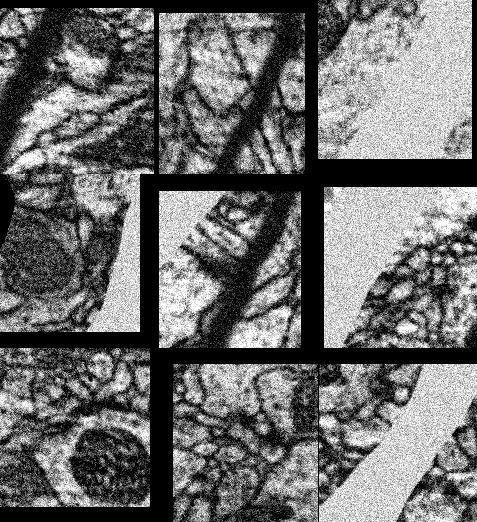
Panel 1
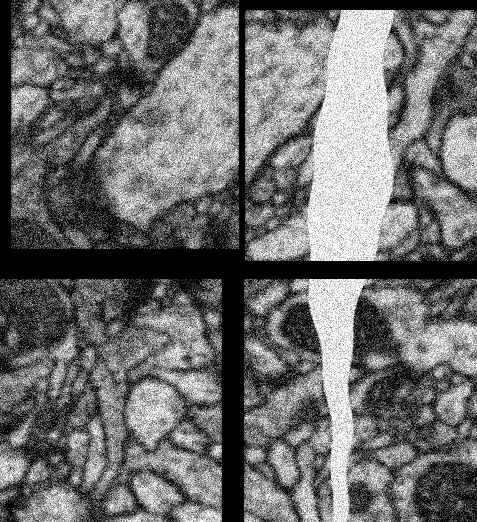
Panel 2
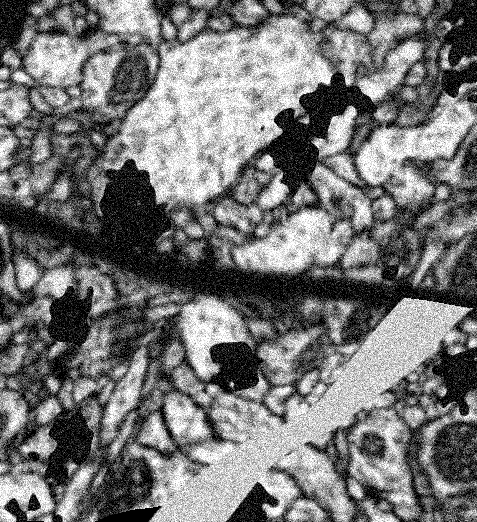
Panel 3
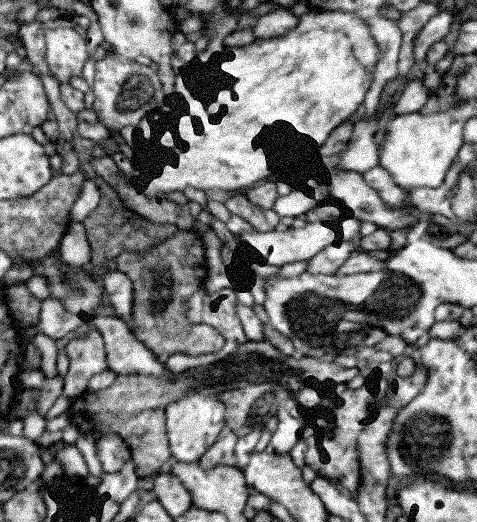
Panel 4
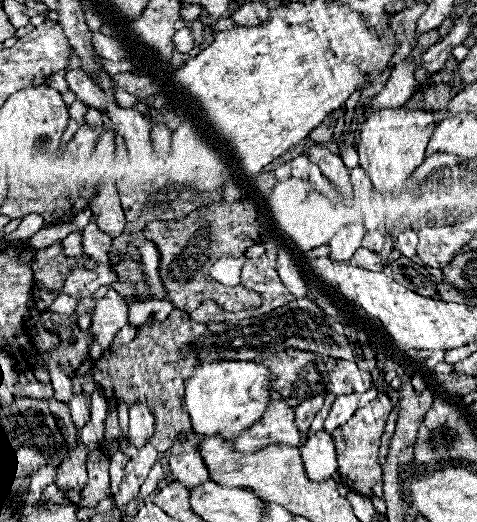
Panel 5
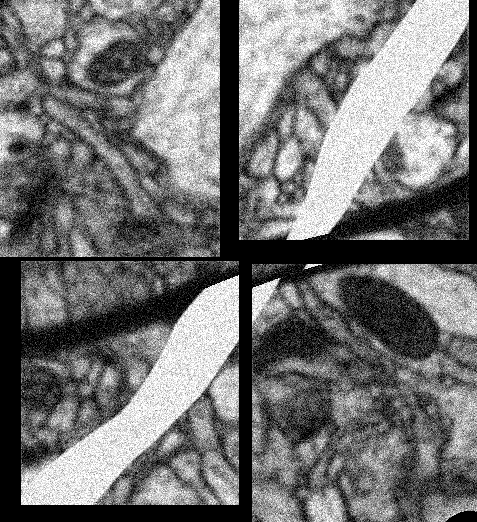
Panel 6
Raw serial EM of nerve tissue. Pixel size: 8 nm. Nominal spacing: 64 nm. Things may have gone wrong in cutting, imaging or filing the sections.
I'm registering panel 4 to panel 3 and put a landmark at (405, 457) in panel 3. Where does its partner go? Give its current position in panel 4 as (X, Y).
(363, 442)

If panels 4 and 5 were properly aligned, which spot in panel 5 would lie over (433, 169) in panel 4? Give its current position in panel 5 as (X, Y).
(399, 176)

